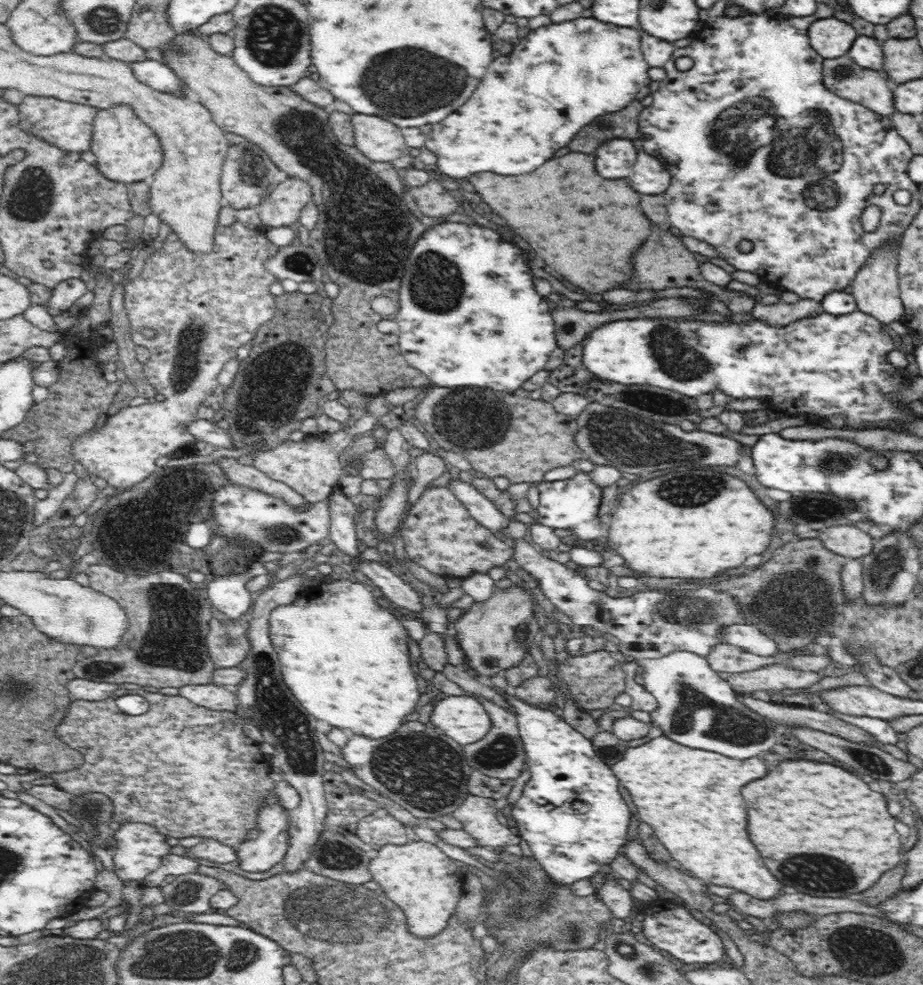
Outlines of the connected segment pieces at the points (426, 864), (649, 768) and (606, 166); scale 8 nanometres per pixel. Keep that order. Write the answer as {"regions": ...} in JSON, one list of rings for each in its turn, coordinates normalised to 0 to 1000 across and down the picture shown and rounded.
{"regions":[[[[458,853],[443,854],[437,858],[413,858],[410,868],[401,873],[398,879],[404,893],[416,905],[417,910],[429,918],[440,930],[442,943],[451,951],[468,951],[480,946],[485,940],[485,933],[502,909],[503,883],[494,879],[494,875],[485,870],[473,858]]],[[[716,746],[693,757],[675,761],[675,770],[661,779],[671,796],[683,804],[685,814],[691,818],[689,822],[692,832],[706,840],[711,851],[725,863],[730,876],[746,883],[752,890],[765,897],[795,902],[798,906],[813,908],[827,915],[845,910],[847,897],[839,893],[839,889],[823,873],[817,857],[810,853],[808,814],[800,806],[806,796],[832,786],[830,776],[823,772],[823,768],[793,772],[777,763],[741,757]]],[[[659,142],[646,154],[646,173],[661,183],[685,179],[689,150],[683,142]]]]}

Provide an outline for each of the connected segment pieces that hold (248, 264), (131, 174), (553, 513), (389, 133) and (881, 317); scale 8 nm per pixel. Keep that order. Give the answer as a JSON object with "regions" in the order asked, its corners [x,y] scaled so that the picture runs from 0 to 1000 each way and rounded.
{"regions":[[[[262,226],[250,227],[241,232],[234,232],[233,241],[231,242],[231,251],[224,257],[213,257],[208,255],[194,243],[189,235],[186,238],[182,238],[182,242],[176,246],[173,254],[169,254],[156,268],[154,276],[150,278],[150,282],[140,284],[139,290],[134,292],[134,309],[137,309],[137,315],[139,315],[139,323],[141,323],[141,341],[147,350],[157,351],[163,356],[163,365],[155,370],[155,379],[169,396],[169,399],[176,400],[179,404],[179,408],[169,408],[169,410],[156,410],[155,412],[141,412],[137,414],[131,414],[128,417],[121,417],[118,420],[115,430],[100,440],[99,438],[87,443],[79,452],[78,462],[81,468],[87,469],[95,479],[95,481],[102,481],[105,484],[113,485],[115,487],[118,496],[131,495],[132,498],[139,497],[142,493],[154,489],[160,483],[164,483],[169,477],[169,467],[171,465],[189,461],[192,457],[197,455],[199,452],[206,451],[207,448],[212,447],[206,440],[204,440],[204,428],[210,428],[213,425],[213,416],[219,411],[219,408],[223,405],[229,404],[229,400],[232,395],[237,391],[236,380],[241,378],[241,373],[243,370],[247,370],[251,363],[256,362],[256,355],[262,353],[264,349],[269,349],[280,333],[284,329],[288,329],[290,325],[295,325],[297,321],[297,299],[293,295],[293,290],[299,288],[299,280],[293,277],[288,271],[286,271],[286,266],[297,260],[301,256],[301,251],[295,248],[294,244],[286,239],[284,234],[268,232]]],[[[137,108],[105,113],[101,124],[99,153],[104,158],[104,172],[120,186],[138,188],[158,184],[177,165],[172,141],[166,132]]],[[[626,478],[620,485],[600,489],[585,488],[581,492],[584,497],[584,514],[579,521],[582,531],[598,537],[618,537],[628,552],[646,549],[652,544],[654,530],[651,530],[648,516],[653,495],[640,486],[639,480]]],[[[382,115],[386,150],[405,164],[424,164],[441,155],[436,129],[411,118]]],[[[975,241],[960,242],[943,257],[937,267],[933,269],[922,286],[922,299],[927,304],[930,316],[949,322],[954,328],[971,327],[979,322],[979,308],[975,303],[974,276],[972,275]]]]}

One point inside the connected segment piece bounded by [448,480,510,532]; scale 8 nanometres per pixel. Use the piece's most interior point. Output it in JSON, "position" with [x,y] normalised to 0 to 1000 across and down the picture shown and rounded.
{"position":[524,519]}

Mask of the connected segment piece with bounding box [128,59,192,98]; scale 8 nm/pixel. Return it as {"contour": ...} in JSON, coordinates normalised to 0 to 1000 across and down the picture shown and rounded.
{"contour":[[[158,60],[139,65],[146,73],[146,78],[171,93],[181,93],[195,99],[207,99],[208,95],[202,93],[204,87],[178,63]]]}

